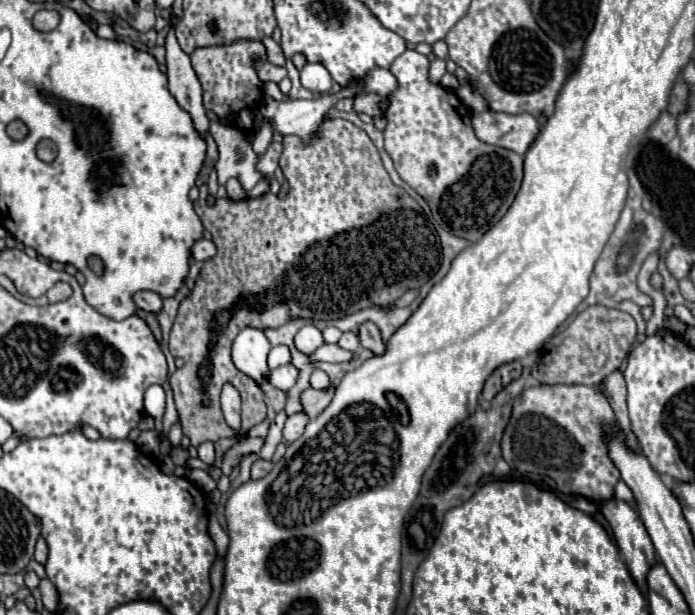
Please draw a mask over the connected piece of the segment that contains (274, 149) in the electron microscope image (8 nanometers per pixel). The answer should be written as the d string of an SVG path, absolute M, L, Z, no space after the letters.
M271 143L267 147L267 151L261 157L257 157L257 167L259 167L265 181L269 181L273 177L279 157L281 157L281 143Z

